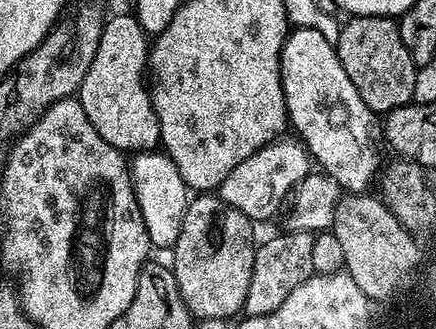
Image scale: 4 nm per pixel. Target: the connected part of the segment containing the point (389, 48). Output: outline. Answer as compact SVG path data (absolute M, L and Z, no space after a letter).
M349 16L340 26L340 37L334 42L336 54L350 75L350 83L362 95L362 103L377 115L386 115L414 101L414 83L418 67L402 43L400 26L391 17Z

